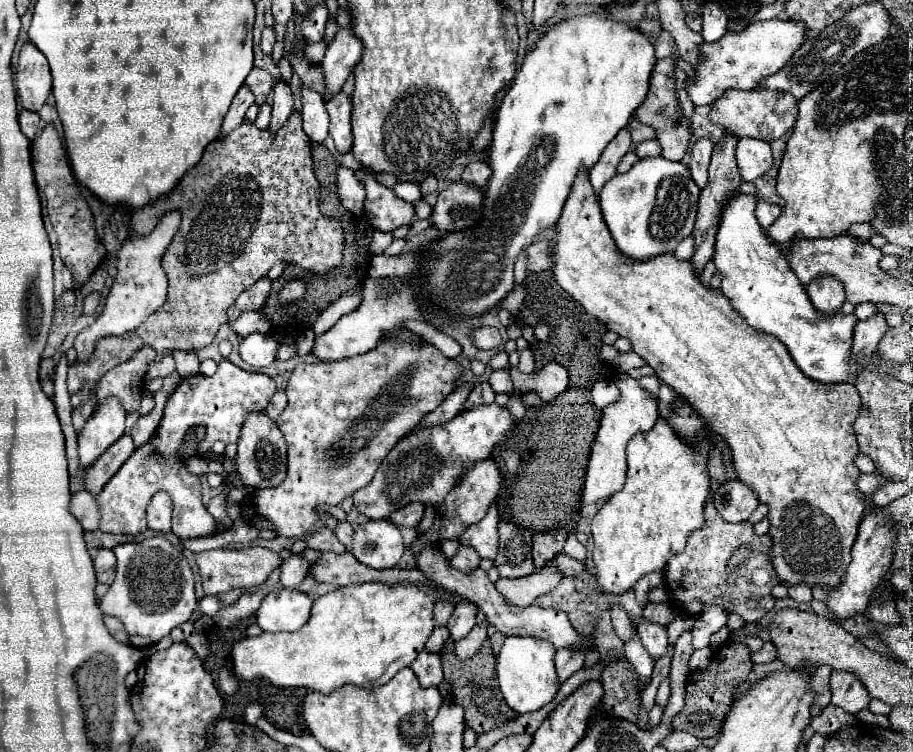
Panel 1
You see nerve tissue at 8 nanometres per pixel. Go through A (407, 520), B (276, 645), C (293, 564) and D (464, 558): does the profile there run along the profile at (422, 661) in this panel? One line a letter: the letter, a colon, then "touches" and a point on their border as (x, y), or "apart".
A: apart
B: touches (416, 657)
C: apart
D: apart

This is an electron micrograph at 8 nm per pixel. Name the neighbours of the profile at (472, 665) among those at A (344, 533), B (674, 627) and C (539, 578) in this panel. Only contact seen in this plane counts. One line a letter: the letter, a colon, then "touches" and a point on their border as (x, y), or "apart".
A: apart
B: apart
C: apart

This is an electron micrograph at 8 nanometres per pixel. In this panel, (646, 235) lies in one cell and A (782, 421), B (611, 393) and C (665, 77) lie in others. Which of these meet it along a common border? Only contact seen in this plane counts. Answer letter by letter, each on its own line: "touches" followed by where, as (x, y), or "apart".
A: touches (615, 242)
B: apart
C: touches (670, 159)

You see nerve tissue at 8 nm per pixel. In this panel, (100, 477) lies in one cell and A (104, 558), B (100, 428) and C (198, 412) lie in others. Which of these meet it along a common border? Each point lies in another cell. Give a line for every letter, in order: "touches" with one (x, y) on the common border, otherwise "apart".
A: apart
B: touches (103, 452)
C: touches (117, 471)

